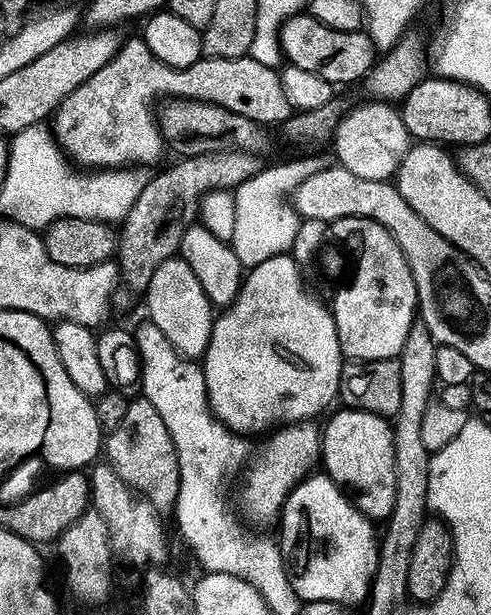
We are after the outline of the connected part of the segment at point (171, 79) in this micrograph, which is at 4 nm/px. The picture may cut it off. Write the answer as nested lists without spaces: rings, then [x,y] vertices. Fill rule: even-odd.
[[[140,38],[123,39],[121,48],[100,70],[74,92],[68,93],[53,113],[52,131],[57,139],[58,147],[66,153],[75,165],[86,170],[109,170],[127,166],[146,166],[154,164],[162,156],[164,141],[162,131],[158,129],[156,108],[153,100],[163,98],[181,98],[184,100],[207,100],[209,104],[219,104],[236,114],[244,114],[244,118],[255,120],[257,124],[271,126],[281,125],[290,119],[292,109],[282,89],[282,77],[275,69],[256,62],[250,55],[240,58],[216,58],[207,56],[187,68],[173,68],[160,62],[148,50],[148,46]]]

